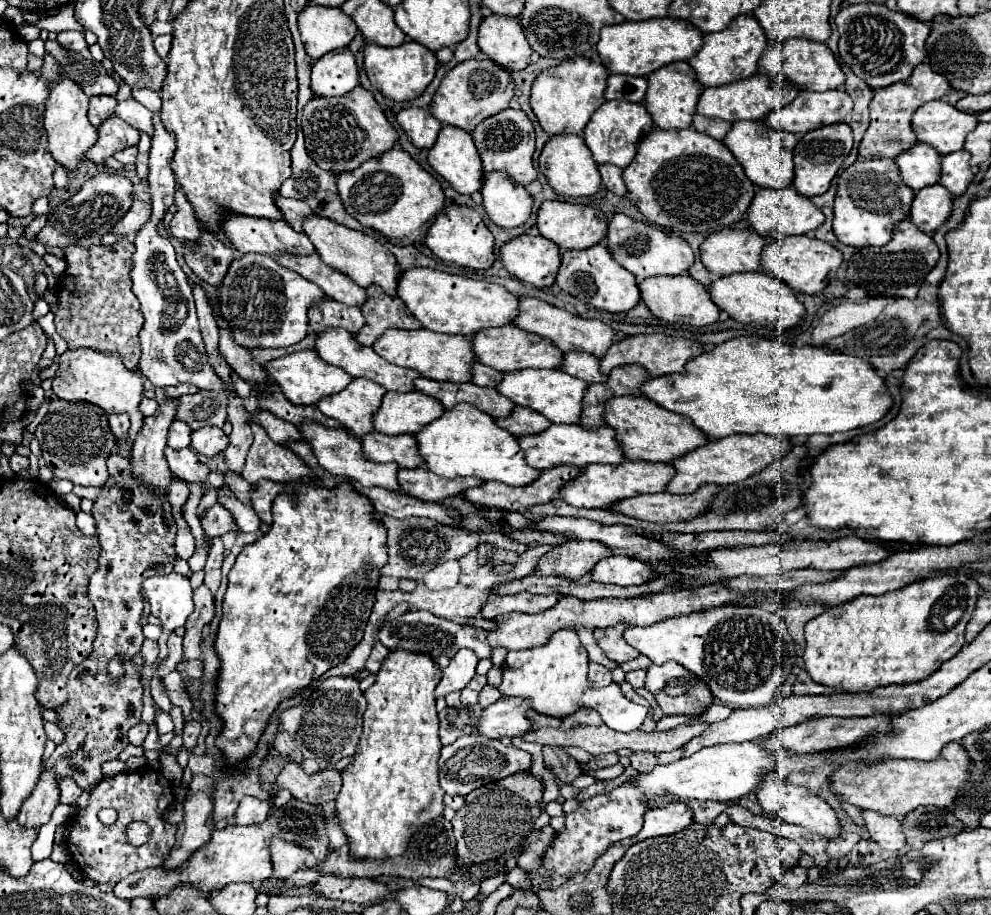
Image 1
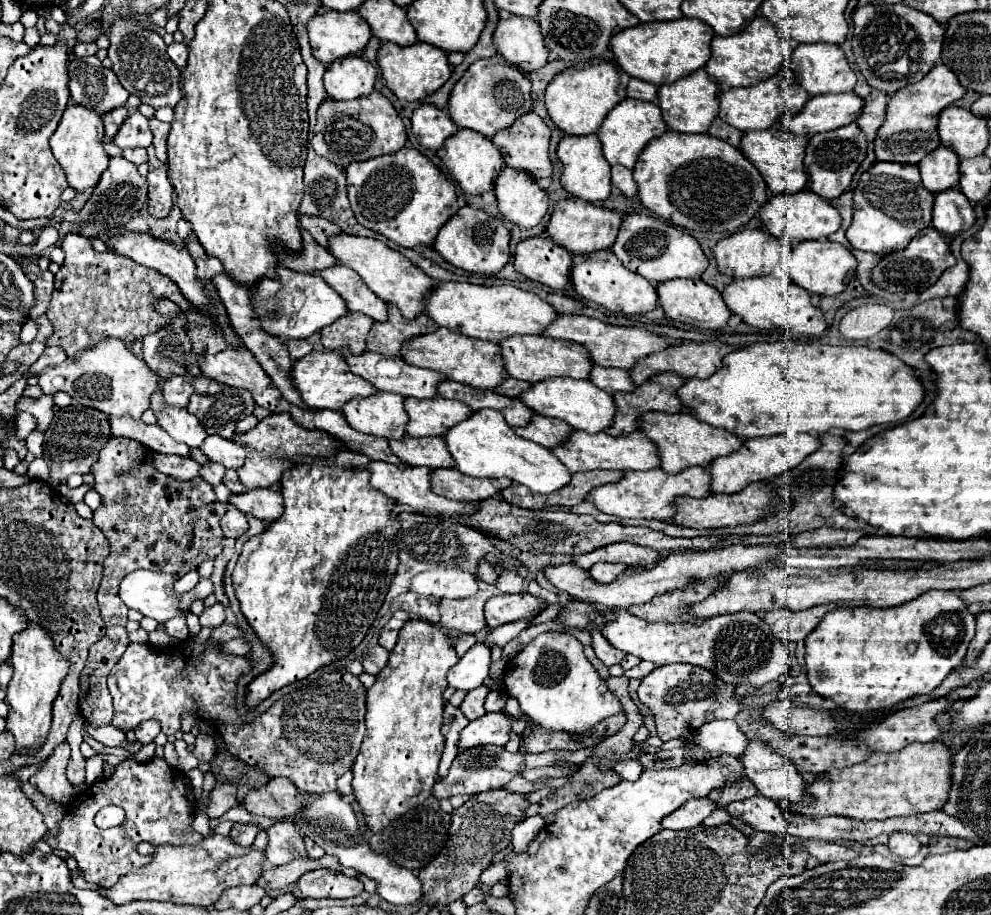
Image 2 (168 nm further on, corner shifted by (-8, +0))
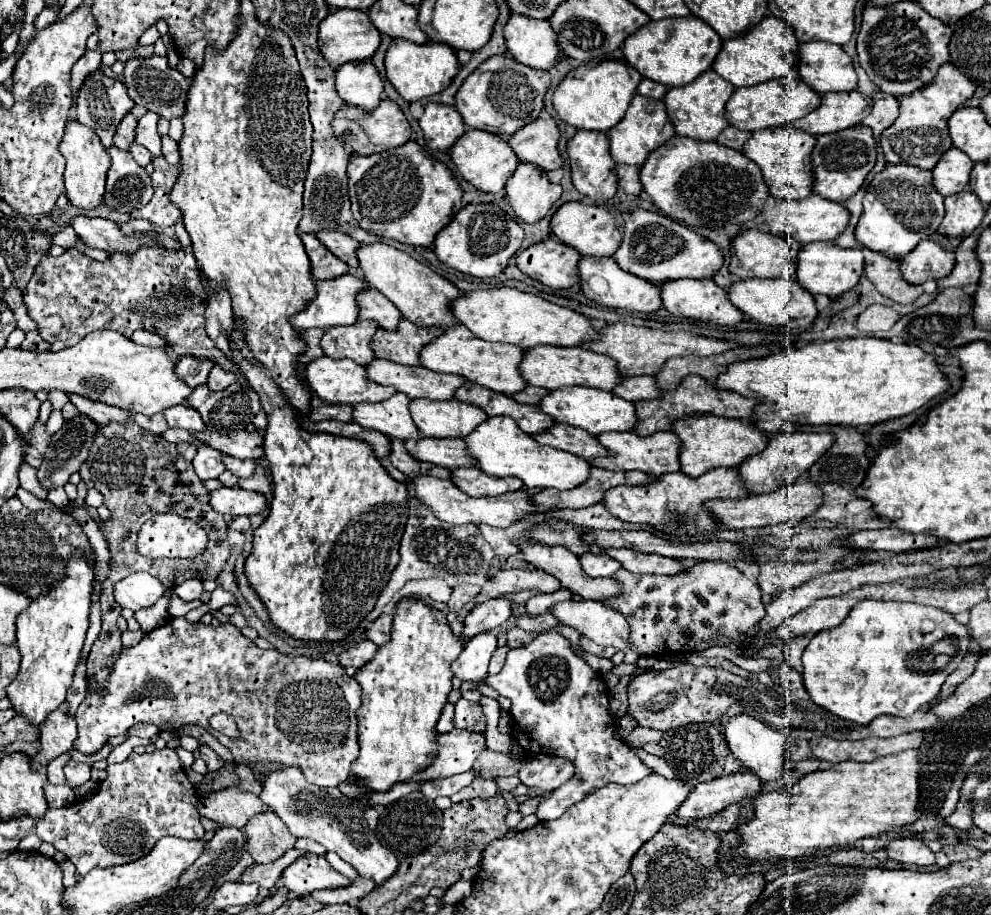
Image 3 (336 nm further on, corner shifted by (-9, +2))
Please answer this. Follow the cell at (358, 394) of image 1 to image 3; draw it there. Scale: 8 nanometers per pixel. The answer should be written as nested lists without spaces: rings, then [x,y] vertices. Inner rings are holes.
[[[395,394],[393,398],[377,404],[357,404],[355,406],[355,422],[379,430],[391,438],[409,440],[409,438],[421,438],[423,434],[415,426],[409,414],[409,398],[405,394]]]

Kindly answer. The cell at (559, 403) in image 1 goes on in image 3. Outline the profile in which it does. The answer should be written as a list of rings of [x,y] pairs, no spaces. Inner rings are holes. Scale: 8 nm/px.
[[[569,386],[569,388],[549,392],[547,398],[543,398],[543,402],[541,402],[541,410],[545,414],[553,416],[555,422],[583,428],[593,436],[599,436],[603,432],[627,432],[637,424],[635,406],[631,402],[621,400],[613,392],[593,390],[593,388],[585,388],[585,386]]]

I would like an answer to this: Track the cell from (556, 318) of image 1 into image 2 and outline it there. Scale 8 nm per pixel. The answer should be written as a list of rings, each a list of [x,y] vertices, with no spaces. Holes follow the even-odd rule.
[[[558,314],[558,318],[544,328],[542,332],[544,336],[552,336],[552,338],[562,338],[562,340],[572,340],[582,344],[592,362],[598,366],[612,366],[612,368],[632,368],[634,362],[638,358],[644,358],[646,354],[664,350],[666,346],[670,346],[668,338],[662,338],[658,334],[652,334],[644,328],[632,328],[632,326],[612,326],[606,322],[600,322],[596,318],[588,318],[588,316],[568,316],[568,314]]]

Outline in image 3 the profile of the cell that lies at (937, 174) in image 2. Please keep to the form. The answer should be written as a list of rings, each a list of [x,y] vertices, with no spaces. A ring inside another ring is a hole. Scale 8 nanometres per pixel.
[[[951,148],[939,160],[937,168],[933,168],[933,184],[937,192],[941,192],[943,196],[957,194],[965,190],[965,186],[969,184],[971,170],[973,170],[973,160],[965,152]]]

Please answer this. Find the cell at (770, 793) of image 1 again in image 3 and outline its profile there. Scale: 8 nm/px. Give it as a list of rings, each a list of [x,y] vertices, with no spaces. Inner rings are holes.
[[[737,714],[737,716],[731,716],[729,722],[723,726],[723,734],[735,758],[741,760],[745,768],[753,770],[761,778],[761,782],[767,784],[771,780],[777,780],[783,774],[787,746],[785,746],[785,736],[779,730],[765,726],[763,722],[759,722],[749,714]]]

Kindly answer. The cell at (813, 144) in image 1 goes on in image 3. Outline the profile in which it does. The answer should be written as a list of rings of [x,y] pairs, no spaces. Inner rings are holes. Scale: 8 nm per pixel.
[[[867,126],[849,128],[845,132],[833,132],[833,136],[819,136],[813,156],[811,156],[813,172],[815,172],[813,192],[833,202],[843,202],[851,198],[861,188],[867,174],[875,166],[875,160],[877,160],[875,156],[877,156],[875,138],[873,138],[871,128]]]

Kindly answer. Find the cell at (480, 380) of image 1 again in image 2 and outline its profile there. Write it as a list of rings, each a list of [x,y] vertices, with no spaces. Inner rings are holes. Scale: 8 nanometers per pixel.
[[[506,378],[502,384],[498,384],[494,390],[496,392],[500,392],[500,394],[504,394],[504,396],[518,396],[518,394],[522,394],[524,390],[528,390],[530,388],[530,382],[524,382],[524,380],[516,380],[516,378]]]

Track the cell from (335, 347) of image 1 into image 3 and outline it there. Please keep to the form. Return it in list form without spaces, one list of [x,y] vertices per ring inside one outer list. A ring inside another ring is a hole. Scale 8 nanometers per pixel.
[[[373,360],[367,368],[369,378],[383,386],[393,386],[397,392],[409,398],[429,398],[429,400],[451,400],[455,390],[467,380],[457,374],[439,374],[429,368],[411,368],[393,364],[387,360]]]

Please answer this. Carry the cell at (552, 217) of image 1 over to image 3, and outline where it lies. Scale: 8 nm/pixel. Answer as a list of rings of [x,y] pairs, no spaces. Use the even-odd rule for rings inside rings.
[[[565,202],[551,218],[553,234],[567,246],[573,246],[581,256],[613,256],[623,240],[623,218],[617,208],[583,204],[583,202]]]

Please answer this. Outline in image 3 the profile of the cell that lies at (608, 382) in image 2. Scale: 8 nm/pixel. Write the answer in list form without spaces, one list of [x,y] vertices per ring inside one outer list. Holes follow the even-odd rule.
[[[639,376],[639,378],[623,378],[623,382],[613,390],[613,394],[629,402],[639,402],[659,398],[661,390],[657,388],[655,376]]]

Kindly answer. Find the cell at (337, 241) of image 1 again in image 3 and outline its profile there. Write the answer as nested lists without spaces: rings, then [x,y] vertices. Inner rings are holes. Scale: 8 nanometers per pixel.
[[[369,244],[357,250],[359,264],[367,282],[377,288],[387,300],[391,300],[415,326],[455,326],[459,324],[451,312],[451,302],[463,296],[463,292],[449,280],[435,274],[429,266],[413,260],[409,254],[389,246],[389,244]]]

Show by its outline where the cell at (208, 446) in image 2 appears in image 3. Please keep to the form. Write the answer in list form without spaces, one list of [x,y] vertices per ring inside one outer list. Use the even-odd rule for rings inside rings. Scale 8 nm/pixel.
[[[223,456],[225,466],[229,472],[233,472],[237,478],[249,478],[255,472],[255,460],[239,460],[233,456]]]

